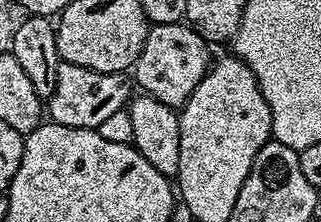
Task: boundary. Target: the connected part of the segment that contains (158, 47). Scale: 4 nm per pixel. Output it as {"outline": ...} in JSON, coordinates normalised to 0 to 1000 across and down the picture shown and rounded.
{"outline":[[[474,108],[414,306],[417,369],[449,423],[477,432],[517,482],[567,486],[601,401],[636,356],[636,329],[657,288],[648,225],[642,180],[598,135],[592,108]]]}

